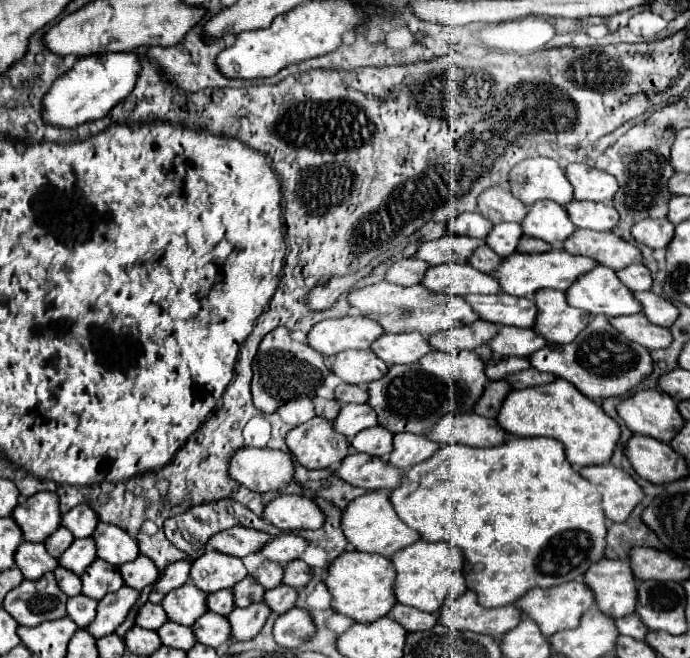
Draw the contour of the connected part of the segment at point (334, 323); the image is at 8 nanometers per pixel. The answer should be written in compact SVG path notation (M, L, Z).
M346 316L314 324L308 332L308 344L324 356L334 356L342 350L368 350L382 334L384 328L376 320L366 316Z

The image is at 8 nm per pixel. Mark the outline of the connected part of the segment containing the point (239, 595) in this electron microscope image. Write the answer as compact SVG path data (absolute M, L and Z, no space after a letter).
M246 576L242 582L238 582L238 586L234 586L234 598L236 598L236 606L244 608L250 606L252 602L260 602L264 598L266 588L252 576Z

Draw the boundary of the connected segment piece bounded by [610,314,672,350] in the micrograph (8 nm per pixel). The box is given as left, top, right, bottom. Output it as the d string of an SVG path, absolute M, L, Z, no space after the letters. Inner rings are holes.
M632 314L632 316L618 316L610 318L610 324L626 334L626 338L646 346L648 350L658 350L658 348L668 348L672 344L672 334L668 328L654 326L646 316L642 314Z

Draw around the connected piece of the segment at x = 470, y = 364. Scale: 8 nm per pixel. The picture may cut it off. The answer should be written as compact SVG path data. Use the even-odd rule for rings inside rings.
M432 350L414 364L394 364L388 374L368 386L370 400L368 404L376 410L378 422L390 432L412 432L428 434L434 424L446 414L472 414L476 402L484 394L486 384L490 382L484 374L486 364L476 352L458 350L458 352L440 352Z

